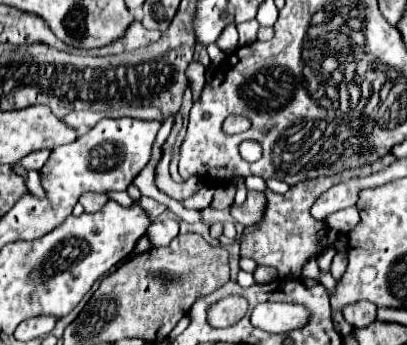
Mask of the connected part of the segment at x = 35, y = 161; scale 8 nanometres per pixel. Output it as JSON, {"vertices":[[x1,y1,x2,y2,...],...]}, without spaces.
{"vertices":[[41,149,41,151,29,153,25,159,17,161,17,165,25,167,27,171,31,171,31,169,35,169,35,171,41,171,41,167,43,167,43,165,45,165,45,161,47,161,47,157,49,157,49,151,47,151,47,149]]}

